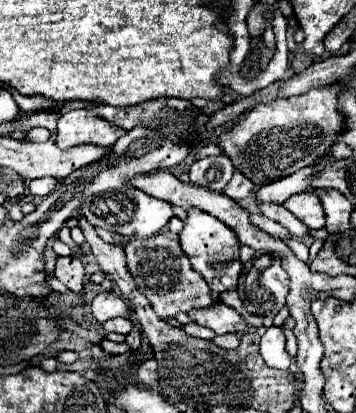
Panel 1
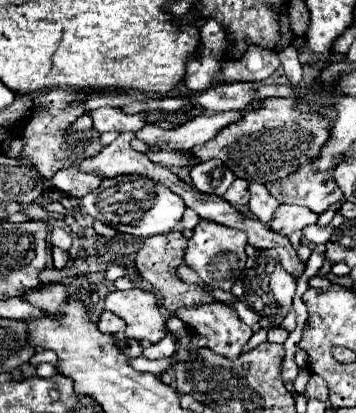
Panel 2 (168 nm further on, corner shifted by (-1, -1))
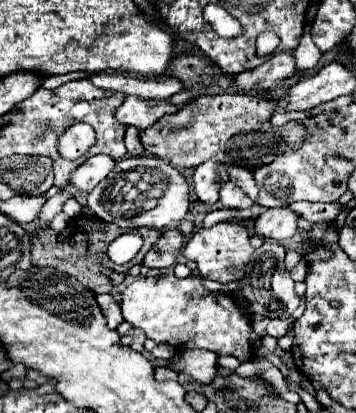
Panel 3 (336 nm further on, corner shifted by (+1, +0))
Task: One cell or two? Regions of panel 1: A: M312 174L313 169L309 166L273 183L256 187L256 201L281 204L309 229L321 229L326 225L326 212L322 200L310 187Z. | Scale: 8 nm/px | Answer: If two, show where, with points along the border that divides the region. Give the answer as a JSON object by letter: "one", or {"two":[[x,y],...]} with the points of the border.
{"A":{"two":[[311,189],[291,194],[280,203]]}}

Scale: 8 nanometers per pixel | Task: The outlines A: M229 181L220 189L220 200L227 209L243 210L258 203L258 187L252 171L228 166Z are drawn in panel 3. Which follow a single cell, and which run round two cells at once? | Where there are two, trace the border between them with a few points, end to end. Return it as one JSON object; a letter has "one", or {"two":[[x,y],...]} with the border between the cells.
{"A":{"two":[[229,180],[232,180],[253,203]]}}

